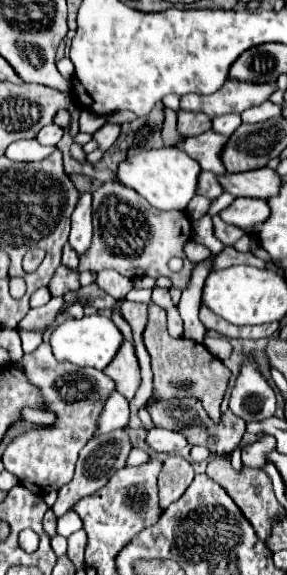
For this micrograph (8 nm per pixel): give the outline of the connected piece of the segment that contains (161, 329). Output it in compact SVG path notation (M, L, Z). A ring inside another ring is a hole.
M151 303L149 305L149 323L145 329L145 347L151 355L151 367L153 367L153 401L163 401L163 399L175 399L175 397L197 397L205 411L215 417L215 421L221 415L221 401L223 395L229 387L231 381L231 371L217 359L213 357L203 343L195 343L189 339L175 339L167 333L167 317L165 309L159 305Z

